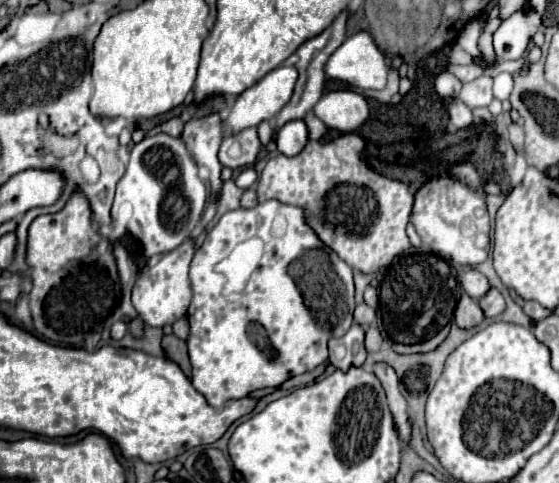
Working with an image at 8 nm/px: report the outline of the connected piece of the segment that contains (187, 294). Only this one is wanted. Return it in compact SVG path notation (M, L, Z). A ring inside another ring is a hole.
M187 239L177 249L165 253L157 265L145 267L139 273L139 277L133 285L131 303L147 325L165 327L165 325L173 325L177 319L185 317L187 307L191 303L191 295L193 295L191 281L189 281L189 263L193 259L193 253L195 253L195 241Z

